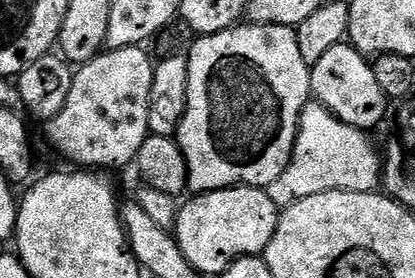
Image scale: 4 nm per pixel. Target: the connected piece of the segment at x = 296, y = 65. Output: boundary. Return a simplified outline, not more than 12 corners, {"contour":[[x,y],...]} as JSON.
{"contour":[[238,23],[187,50],[175,136],[189,189],[267,187],[311,66],[296,28]]}

